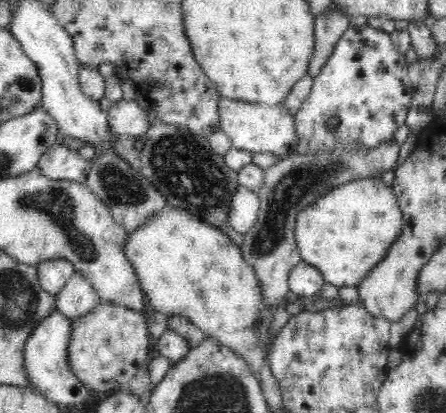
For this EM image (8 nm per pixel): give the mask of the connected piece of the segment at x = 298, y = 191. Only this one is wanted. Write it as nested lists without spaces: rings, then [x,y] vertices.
[[[388,138],[380,146],[369,148],[368,151],[366,148],[362,151],[361,144],[354,142],[345,150],[335,148],[334,151],[312,155],[292,154],[264,170],[264,182],[258,190],[260,210],[256,224],[244,234],[240,252],[246,264],[252,267],[258,277],[265,306],[277,308],[285,302],[284,296],[290,290],[287,283],[290,269],[303,261],[293,235],[299,212],[341,184],[379,176],[381,172],[393,170],[398,162],[400,150],[401,146],[394,138]]]

